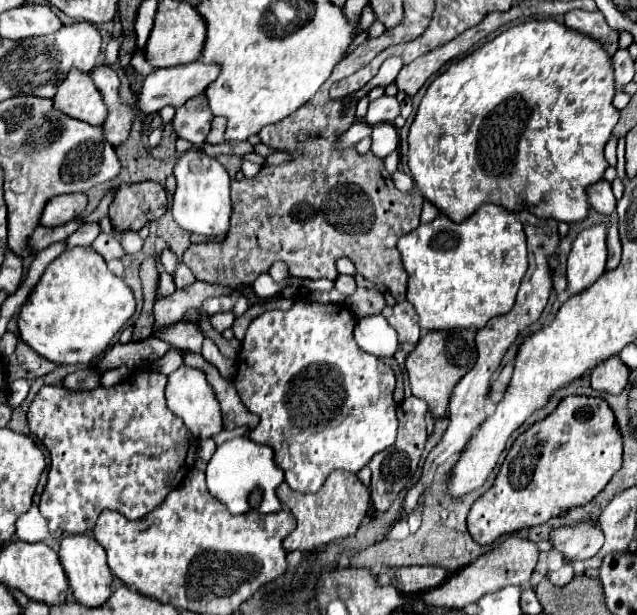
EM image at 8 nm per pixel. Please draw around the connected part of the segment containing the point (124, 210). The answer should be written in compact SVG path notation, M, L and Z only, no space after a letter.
M139 182L139 184L121 184L113 192L113 202L109 204L109 220L113 222L113 230L123 234L127 230L139 232L145 224L161 218L167 210L167 192L157 182Z

